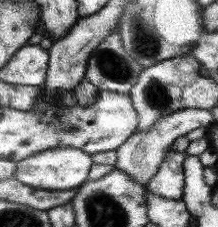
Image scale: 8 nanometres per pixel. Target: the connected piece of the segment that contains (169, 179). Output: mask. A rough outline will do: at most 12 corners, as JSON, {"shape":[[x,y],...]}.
{"shape":[[166,152],[148,186],[156,196],[184,196],[184,152]]}

